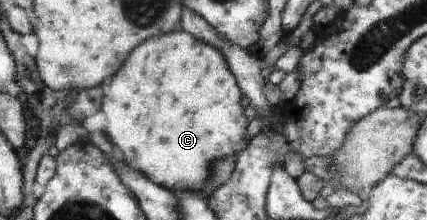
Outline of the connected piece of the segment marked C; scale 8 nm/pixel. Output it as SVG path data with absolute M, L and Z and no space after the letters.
M178 29L138 45L112 76L101 105L106 115L105 134L119 156L152 183L176 192L201 194L204 183L212 177L212 163L230 155L238 156L240 151L246 149L246 127L249 122L241 105L242 96L224 55L214 45L208 45Z

